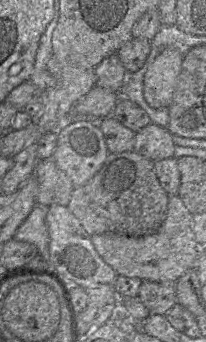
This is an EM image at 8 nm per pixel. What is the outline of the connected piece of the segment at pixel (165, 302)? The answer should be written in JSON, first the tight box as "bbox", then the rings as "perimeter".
{"bbox":[138,280,178,315],"perimeter":[[[143,280],[138,297],[151,313],[166,315],[178,304],[176,282]]]}

